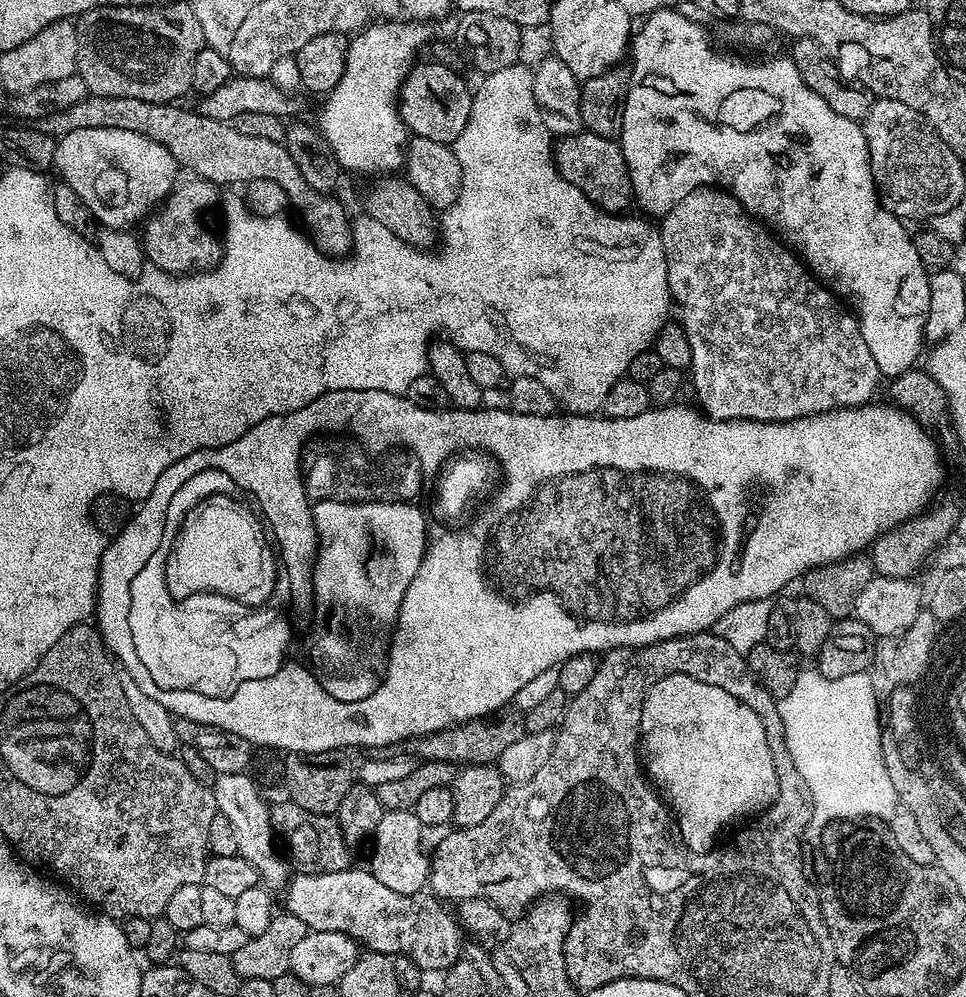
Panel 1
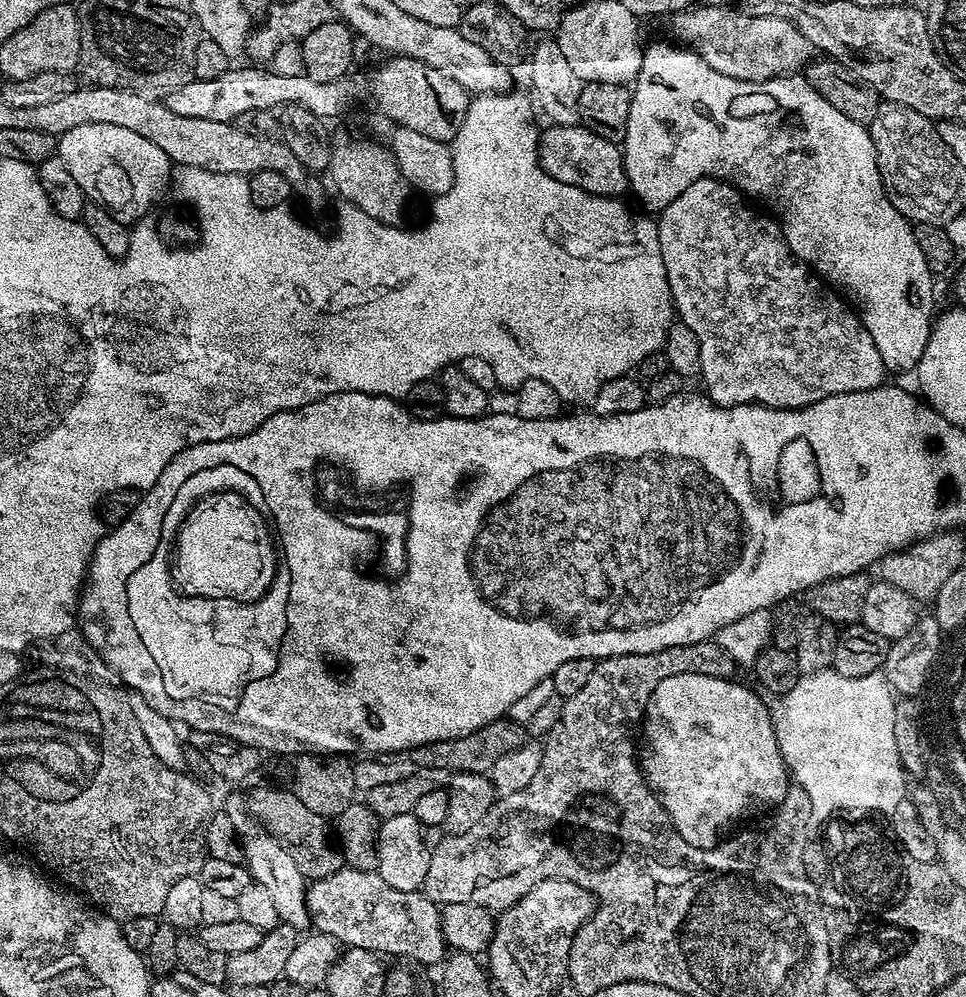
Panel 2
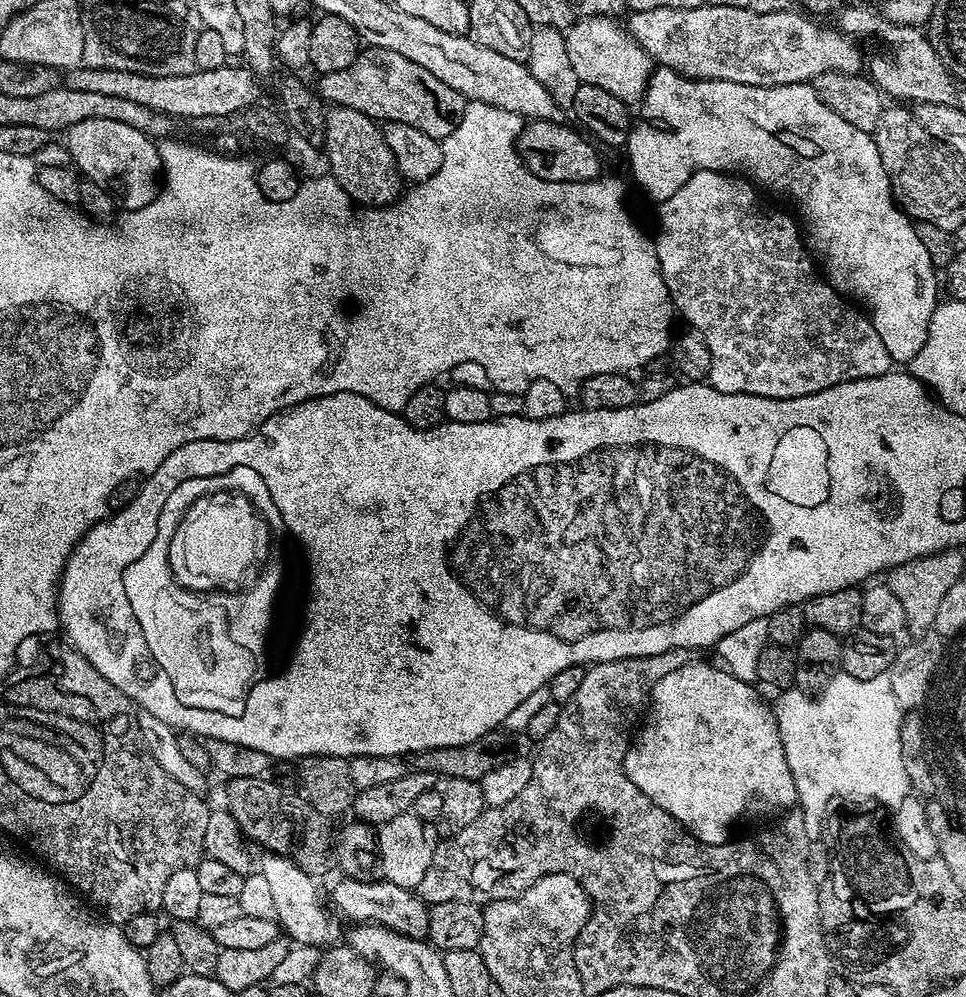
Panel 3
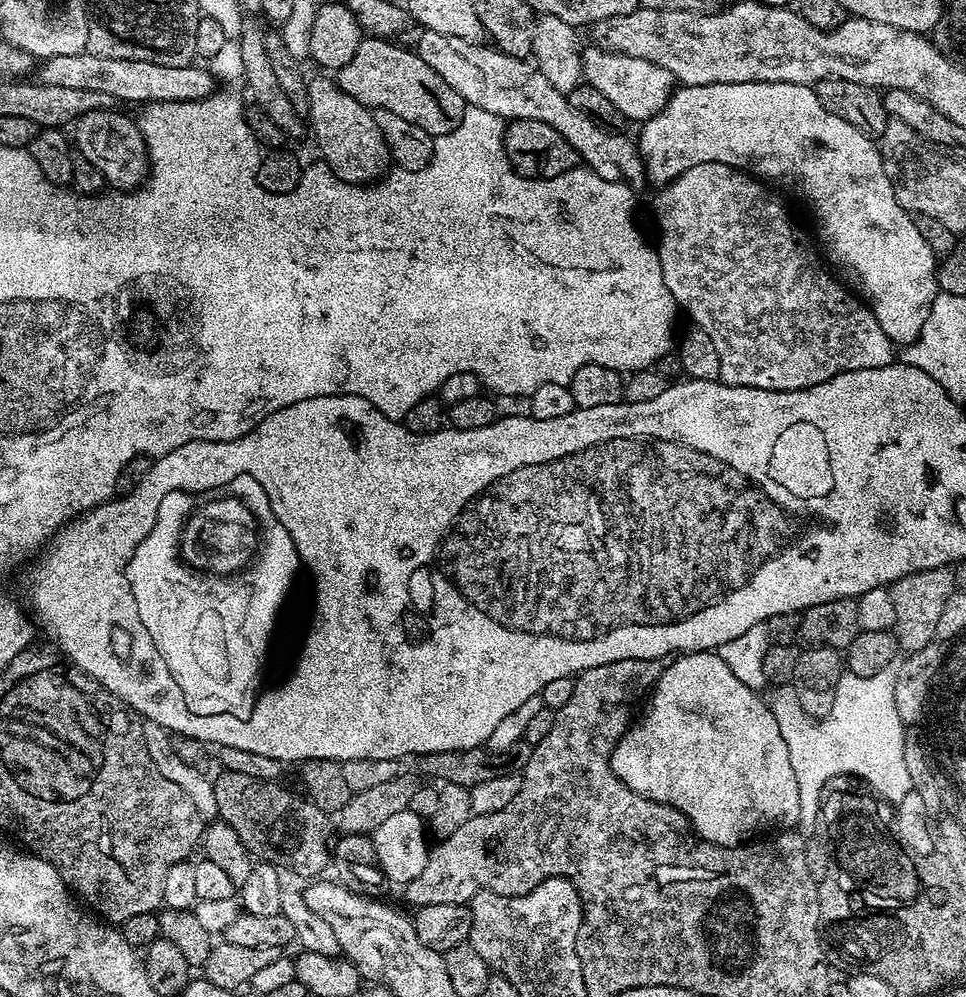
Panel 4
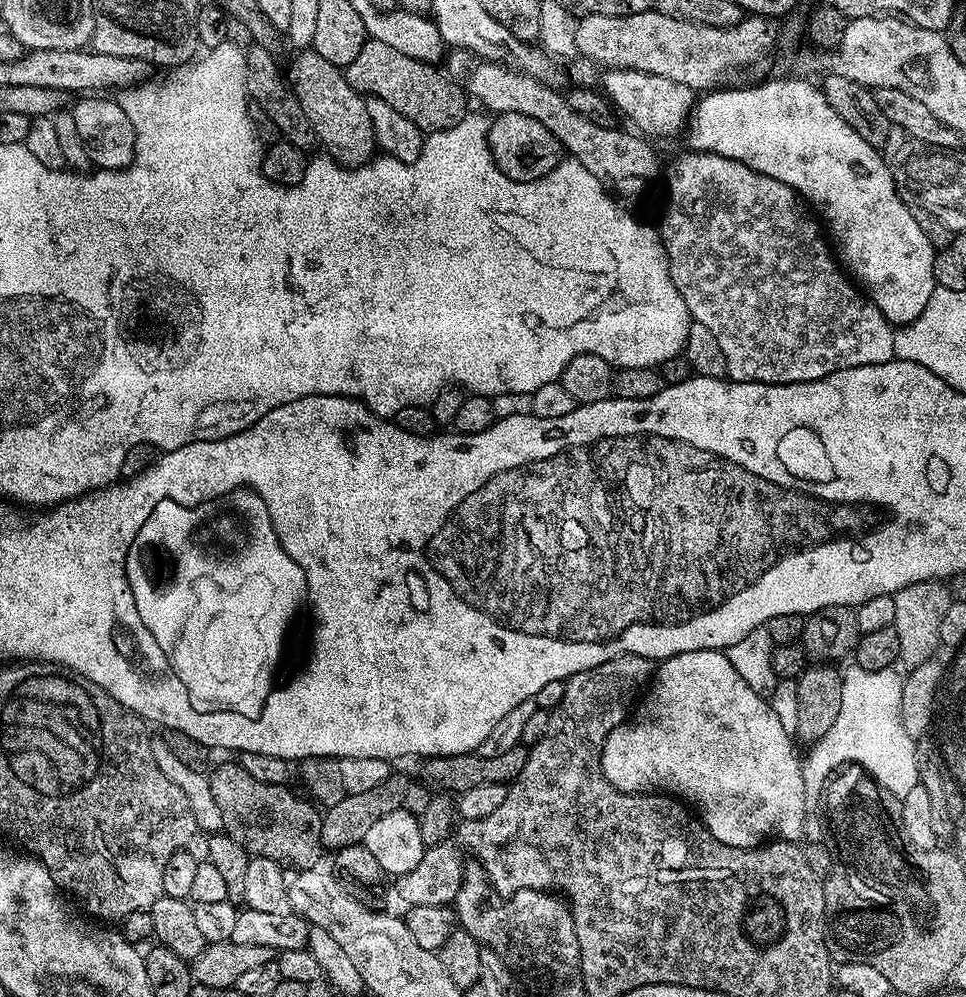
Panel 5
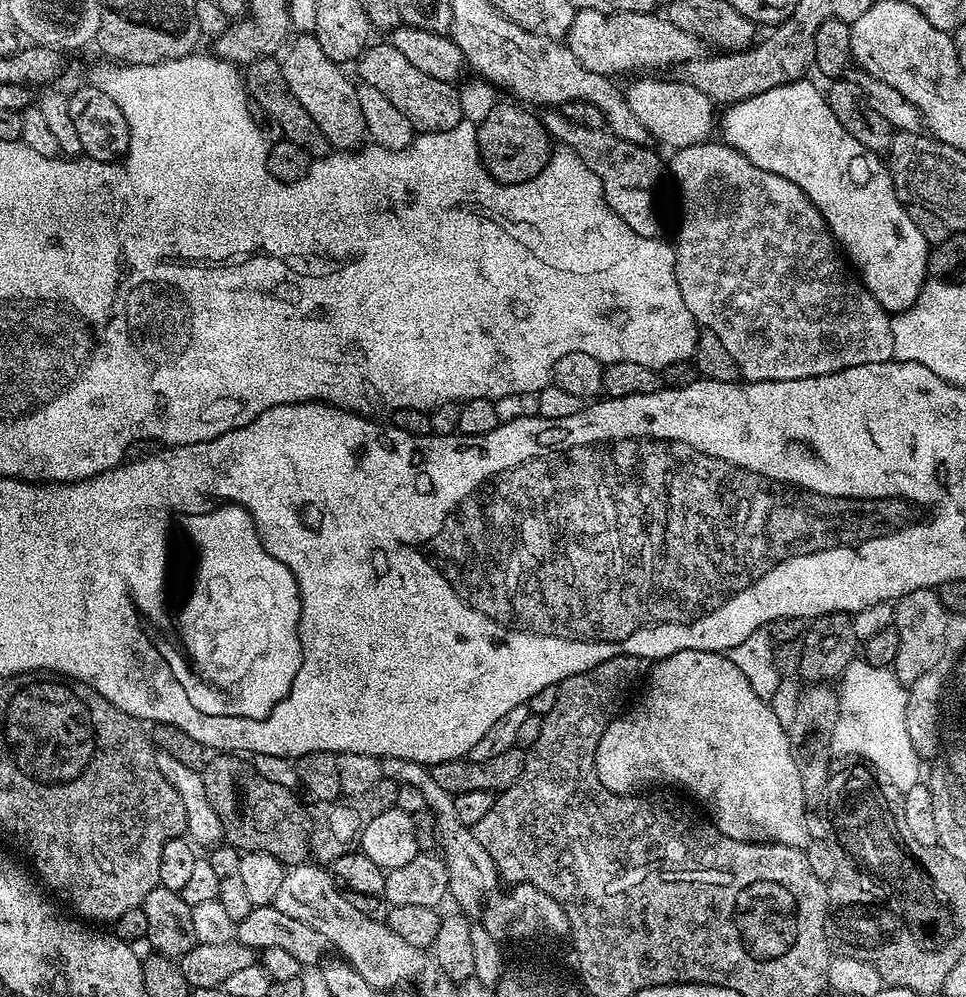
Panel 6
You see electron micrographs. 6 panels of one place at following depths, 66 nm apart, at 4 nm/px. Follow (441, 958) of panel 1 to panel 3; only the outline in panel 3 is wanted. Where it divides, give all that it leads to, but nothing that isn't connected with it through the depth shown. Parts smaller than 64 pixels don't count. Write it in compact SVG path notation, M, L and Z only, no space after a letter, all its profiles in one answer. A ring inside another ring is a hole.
M344 878L332 892L332 904L356 924L381 924L415 940L424 940L428 935L428 909L411 888L394 886L394 882L383 878Z

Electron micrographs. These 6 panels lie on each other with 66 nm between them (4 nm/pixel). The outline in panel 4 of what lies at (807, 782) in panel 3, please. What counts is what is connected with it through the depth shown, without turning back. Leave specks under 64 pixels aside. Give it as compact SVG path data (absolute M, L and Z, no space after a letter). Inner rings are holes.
M891 671L874 674L870 678L844 674L837 686L837 697L834 698L833 710L820 719L812 719L802 710L791 684L782 684L770 696L770 707L774 714L774 722L778 722L778 730L782 730L782 738L786 738L786 750L790 750L790 766L794 769L794 779L798 781L798 802L800 803L799 831L804 834L816 832L814 818L820 816L822 797L829 787L828 780L835 776L857 776L865 780L867 787L882 800L893 805L902 802L906 794L913 791L911 782L913 769L908 766L908 752L904 742L905 725L898 714L898 706L894 706L895 675Z

